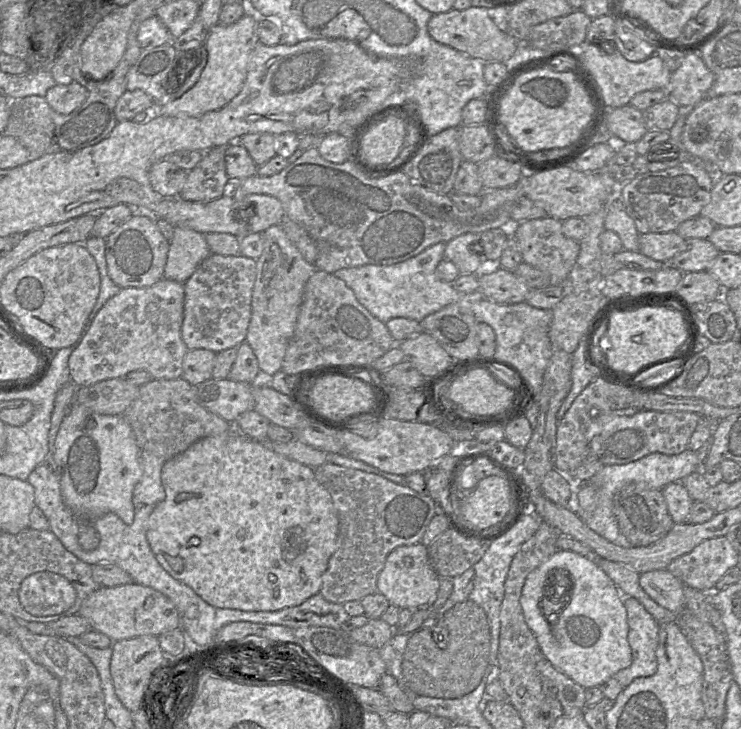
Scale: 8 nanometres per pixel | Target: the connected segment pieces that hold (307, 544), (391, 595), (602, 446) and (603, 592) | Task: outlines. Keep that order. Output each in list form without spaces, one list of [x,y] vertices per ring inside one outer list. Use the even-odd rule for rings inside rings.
[[[234,427],[232,433],[198,440],[187,450],[165,461],[161,471],[165,499],[157,504],[148,518],[146,537],[159,564],[174,579],[193,589],[205,602],[217,607],[242,611],[278,611],[299,606],[320,592],[322,576],[332,554],[339,546],[339,518],[329,492],[319,483],[314,469],[282,456],[262,442],[248,438]]]
[[[421,542],[403,545],[392,550],[378,575],[377,591],[384,595],[391,605],[399,608],[423,608],[431,606],[437,598],[440,577],[430,564],[427,546]]]
[[[641,410],[631,416],[613,418],[602,432],[591,439],[589,448],[604,465],[627,464],[651,453],[676,455],[688,449],[688,443],[702,416],[686,411]]]
[[[558,550],[527,575],[520,604],[525,622],[534,634],[543,655],[556,669],[587,689],[599,687],[632,663],[632,651],[627,639],[627,612],[623,600],[624,597],[616,585],[594,561],[572,551]],[[553,613],[558,614],[555,623],[551,624],[545,614],[551,617]]]

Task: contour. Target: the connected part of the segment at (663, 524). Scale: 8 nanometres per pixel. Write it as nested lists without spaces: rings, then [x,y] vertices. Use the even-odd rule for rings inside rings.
[[[626,483],[613,497],[613,513],[622,534],[631,547],[649,546],[662,539],[673,527],[662,490],[650,488],[644,483]]]

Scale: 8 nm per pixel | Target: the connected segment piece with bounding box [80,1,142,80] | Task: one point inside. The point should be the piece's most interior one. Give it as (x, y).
(102, 50)

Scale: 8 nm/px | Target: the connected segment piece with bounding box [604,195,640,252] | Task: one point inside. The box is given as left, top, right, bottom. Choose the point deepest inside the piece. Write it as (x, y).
(617, 220)

